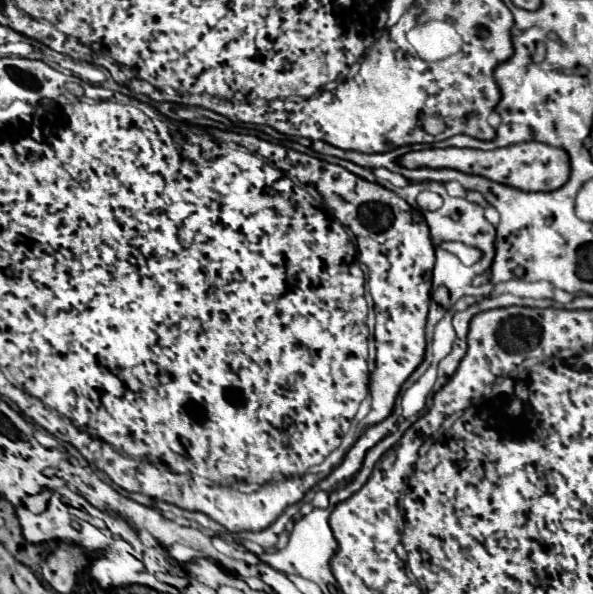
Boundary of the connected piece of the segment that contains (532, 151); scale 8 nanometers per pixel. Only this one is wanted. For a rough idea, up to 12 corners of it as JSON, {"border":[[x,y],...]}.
{"border":[[542,142],[490,152],[428,148],[406,168],[452,168],[524,192],[570,178],[570,156]]}

